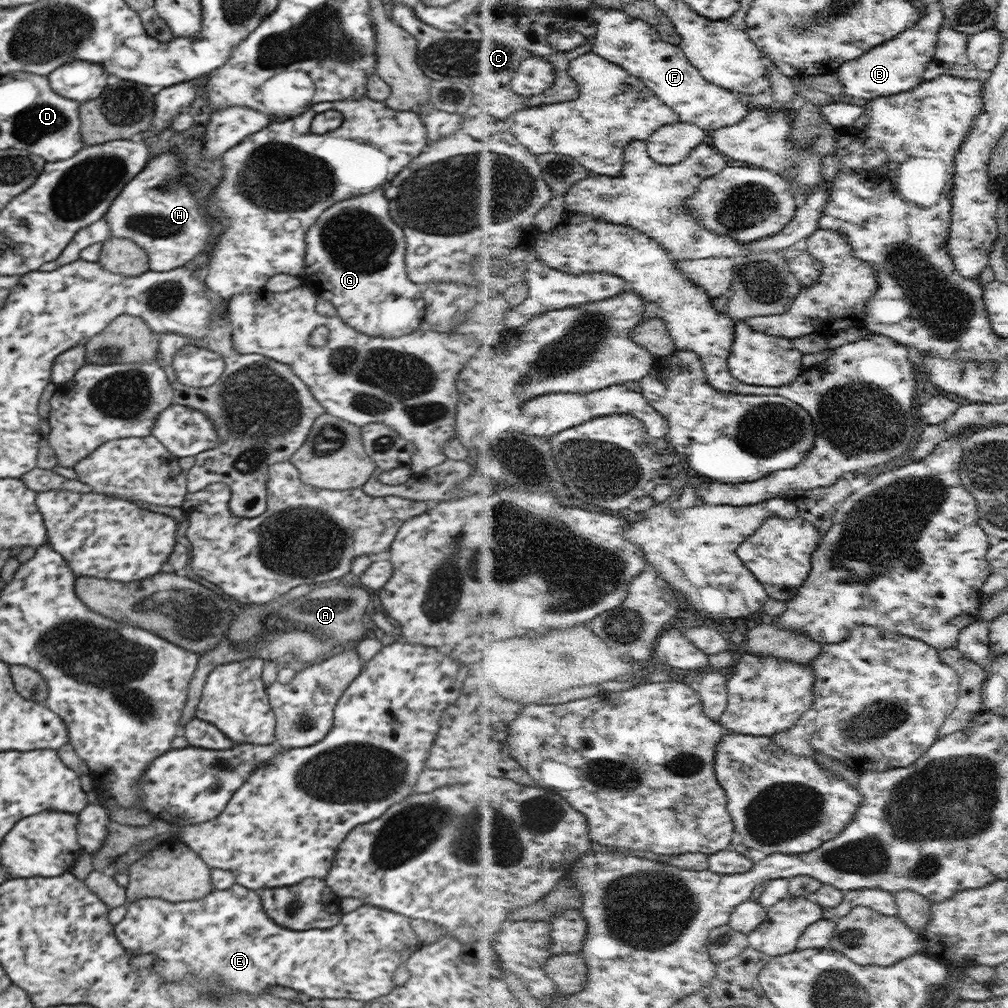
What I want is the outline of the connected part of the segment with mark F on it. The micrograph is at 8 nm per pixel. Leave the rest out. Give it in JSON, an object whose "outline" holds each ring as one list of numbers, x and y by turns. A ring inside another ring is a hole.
{"outline":[[592,3,587,13,599,20,599,31,595,36,595,53,620,64,634,76,643,80,656,94,666,102,683,122,696,124,707,131,732,127,742,123,754,112,754,107,744,95,732,89,713,83,688,58,681,45,669,43,653,24,637,19,624,9,606,8]]}

